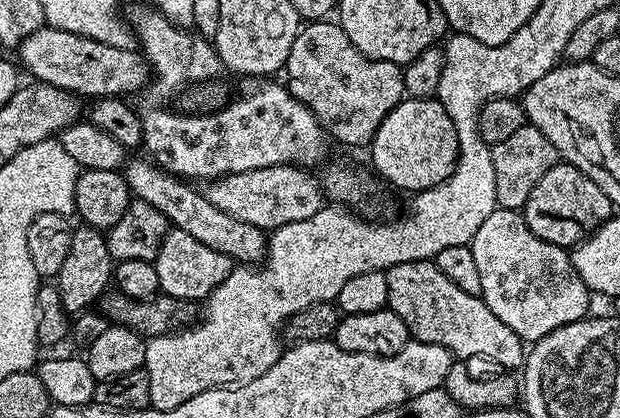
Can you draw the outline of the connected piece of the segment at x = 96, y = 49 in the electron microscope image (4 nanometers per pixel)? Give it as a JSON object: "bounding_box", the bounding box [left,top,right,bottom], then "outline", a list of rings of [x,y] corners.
{"bounding_box":[17,24,151,100],"outline":[[[46,24],[18,46],[17,54],[18,65],[22,69],[24,66],[34,81],[67,90],[84,99],[87,97],[87,100],[123,98],[137,93],[139,89],[140,93],[151,77],[151,68],[138,49],[101,44],[92,38],[77,36]]]}

